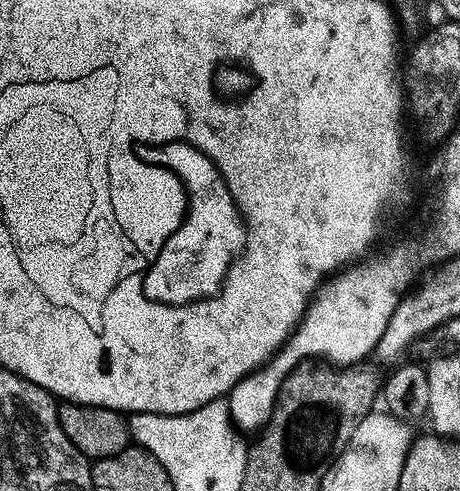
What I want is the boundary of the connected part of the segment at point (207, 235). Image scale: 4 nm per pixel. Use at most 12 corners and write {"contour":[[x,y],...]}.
{"contour":[[188,142],[139,150],[185,183],[186,223],[165,242],[147,299],[210,298],[241,226]]}

